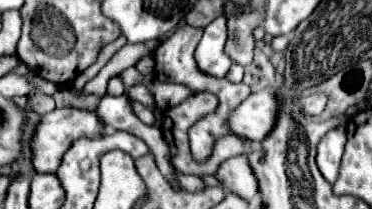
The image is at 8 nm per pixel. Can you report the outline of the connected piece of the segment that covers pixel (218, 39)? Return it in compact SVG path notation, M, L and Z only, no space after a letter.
M219 17L205 27L203 39L199 41L195 51L195 61L201 71L215 77L225 77L225 73L233 63L225 53L225 41L227 41L227 19Z

